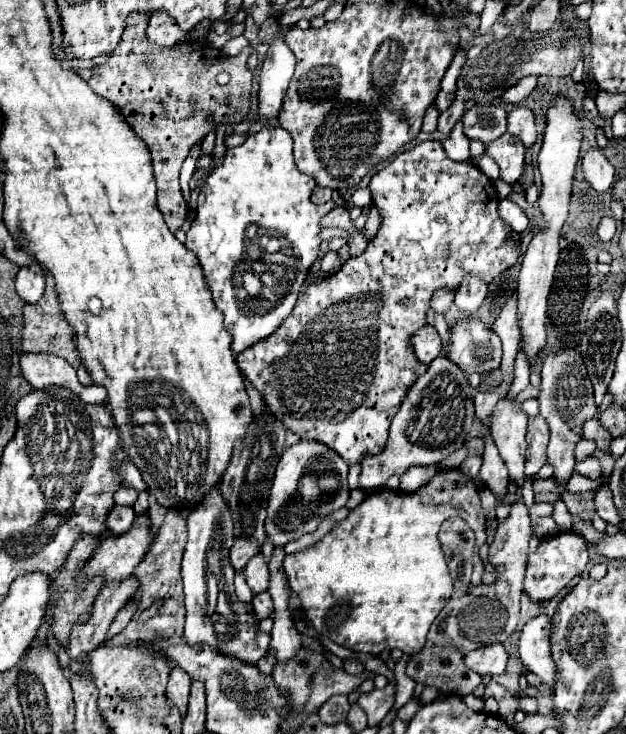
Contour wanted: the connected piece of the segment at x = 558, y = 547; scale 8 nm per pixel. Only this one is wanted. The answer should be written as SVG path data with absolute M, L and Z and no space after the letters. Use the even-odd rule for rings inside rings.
M559 532L555 536L543 538L539 544L539 550L529 556L527 572L525 572L525 592L531 596L531 600L549 600L553 598L561 588L565 588L571 578L581 574L587 566L587 546L585 540L575 532Z

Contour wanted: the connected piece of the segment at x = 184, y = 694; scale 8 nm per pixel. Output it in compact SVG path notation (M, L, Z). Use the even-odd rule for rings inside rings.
M173 668L169 676L169 684L167 684L167 698L177 706L181 716L187 714L189 690L191 690L191 678L183 670Z

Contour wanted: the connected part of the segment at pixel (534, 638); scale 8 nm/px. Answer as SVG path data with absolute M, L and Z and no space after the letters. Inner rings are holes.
M549 616L531 618L521 630L519 656L523 660L523 666L529 672L537 674L543 686L553 690L559 672L555 670L555 662L551 658L549 636L551 636L551 618Z

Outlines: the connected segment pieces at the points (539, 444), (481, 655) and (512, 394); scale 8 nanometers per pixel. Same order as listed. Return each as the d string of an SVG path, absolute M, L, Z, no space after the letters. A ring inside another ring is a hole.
M531 416L527 424L527 464L525 476L535 476L539 468L547 462L547 442L549 442L549 428L547 422L539 416Z
M491 644L485 648L477 648L463 656L463 664L477 674L501 674L507 666L507 652L503 644Z
M523 352L517 354L514 367L514 380L507 398L515 398L529 385L530 365Z

